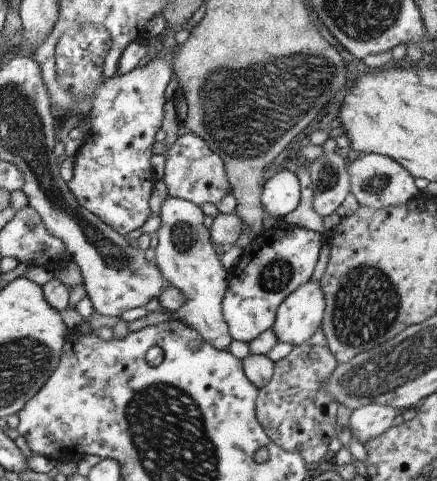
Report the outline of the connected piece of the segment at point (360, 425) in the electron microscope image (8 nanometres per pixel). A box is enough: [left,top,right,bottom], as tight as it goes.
[349,403,399,444]

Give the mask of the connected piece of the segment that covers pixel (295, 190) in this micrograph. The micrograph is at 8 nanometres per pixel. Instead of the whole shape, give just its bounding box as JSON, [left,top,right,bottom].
[258,170,300,217]

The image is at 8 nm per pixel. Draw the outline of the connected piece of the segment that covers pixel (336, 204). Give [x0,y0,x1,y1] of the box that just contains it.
[307,138,350,219]

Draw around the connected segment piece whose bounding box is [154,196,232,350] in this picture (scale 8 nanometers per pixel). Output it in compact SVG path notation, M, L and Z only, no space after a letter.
M179 197L161 202L159 228L155 231L157 247L154 264L164 282L176 288L183 296L183 304L173 314L184 326L195 329L207 343L216 349L227 349L231 342L225 325L221 304L227 289L226 271L219 262L218 251L208 238L203 226L203 214L197 205Z

